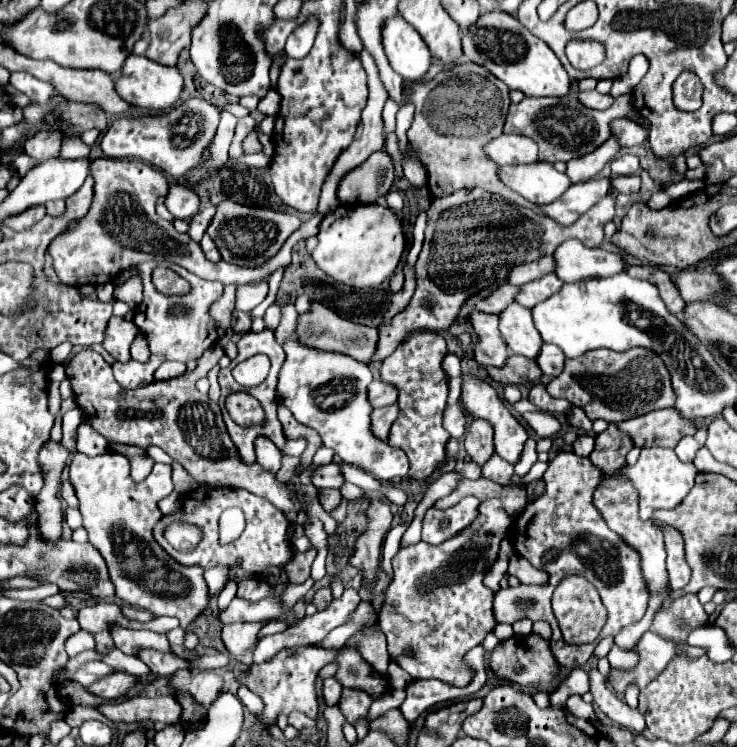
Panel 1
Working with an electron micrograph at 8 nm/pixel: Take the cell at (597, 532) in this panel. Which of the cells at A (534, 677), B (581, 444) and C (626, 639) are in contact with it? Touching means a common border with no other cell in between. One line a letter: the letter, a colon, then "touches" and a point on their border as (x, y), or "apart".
A: touches (553, 654)
B: touches (579, 455)
C: touches (635, 621)

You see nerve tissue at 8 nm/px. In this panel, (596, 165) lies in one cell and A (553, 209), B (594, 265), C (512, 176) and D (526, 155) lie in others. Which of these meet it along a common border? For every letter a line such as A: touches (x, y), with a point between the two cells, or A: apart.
A: touches (587, 180)
B: apart
C: touches (568, 178)
D: apart

